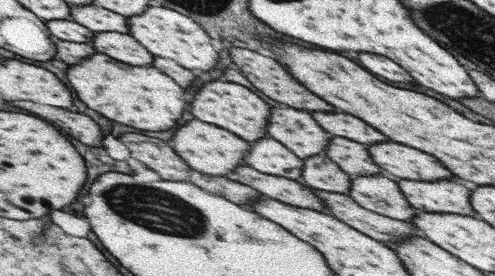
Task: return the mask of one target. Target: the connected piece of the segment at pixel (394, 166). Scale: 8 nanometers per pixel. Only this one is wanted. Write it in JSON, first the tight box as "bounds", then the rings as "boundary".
{"bounds":[368,141,452,181],"boundary":[[[388,141],[380,145],[376,143],[376,145],[368,145],[368,153],[378,167],[402,179],[438,181],[452,177],[452,173],[444,169],[444,165],[436,161],[436,157],[406,145],[388,143]]]}

